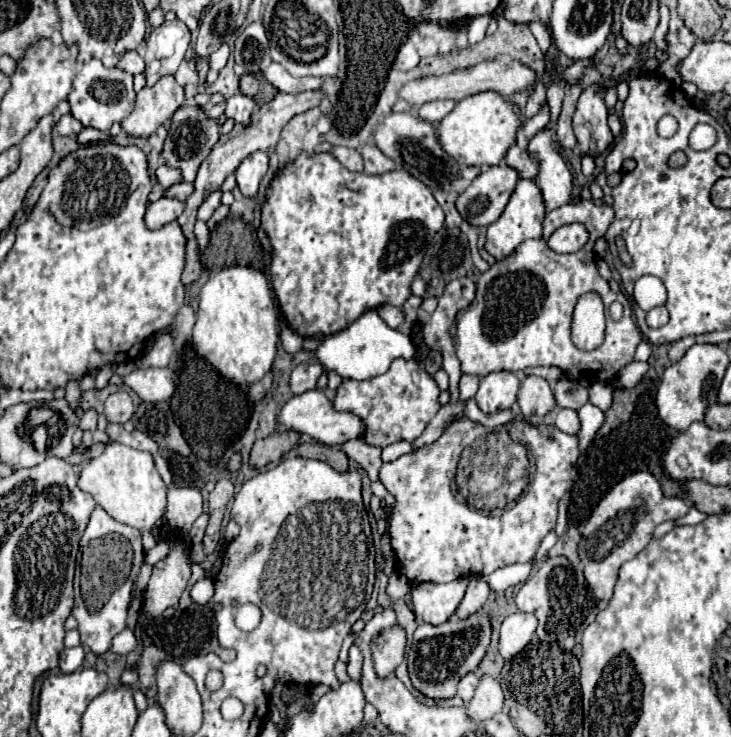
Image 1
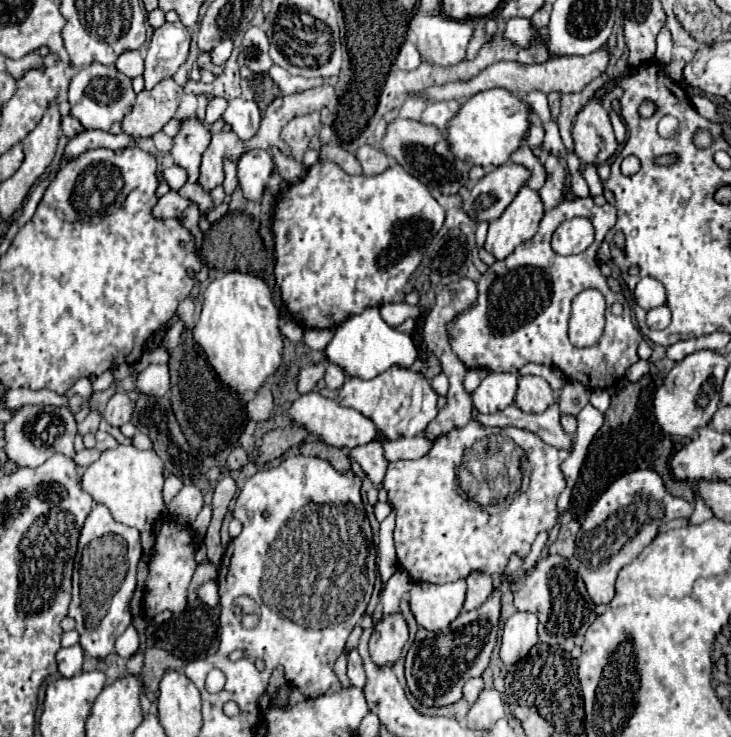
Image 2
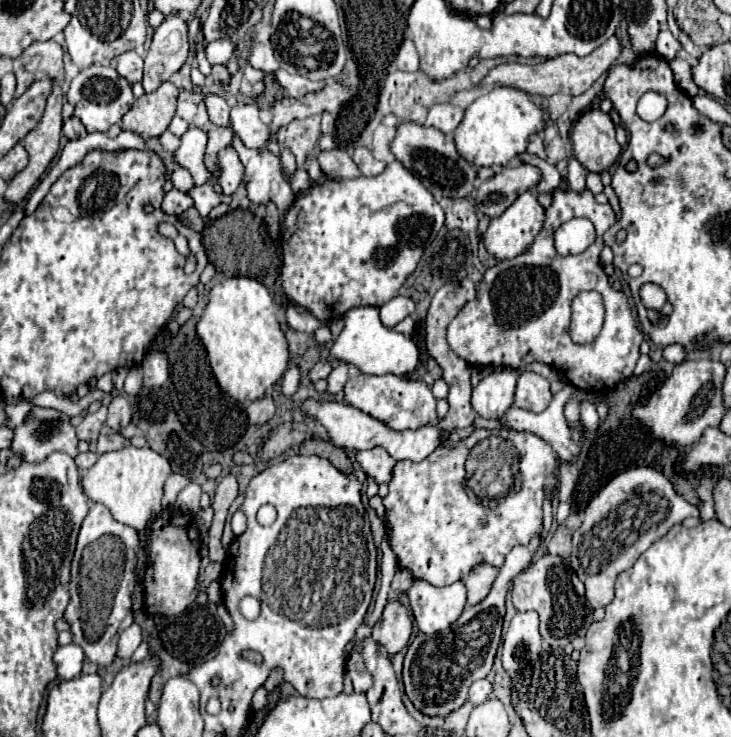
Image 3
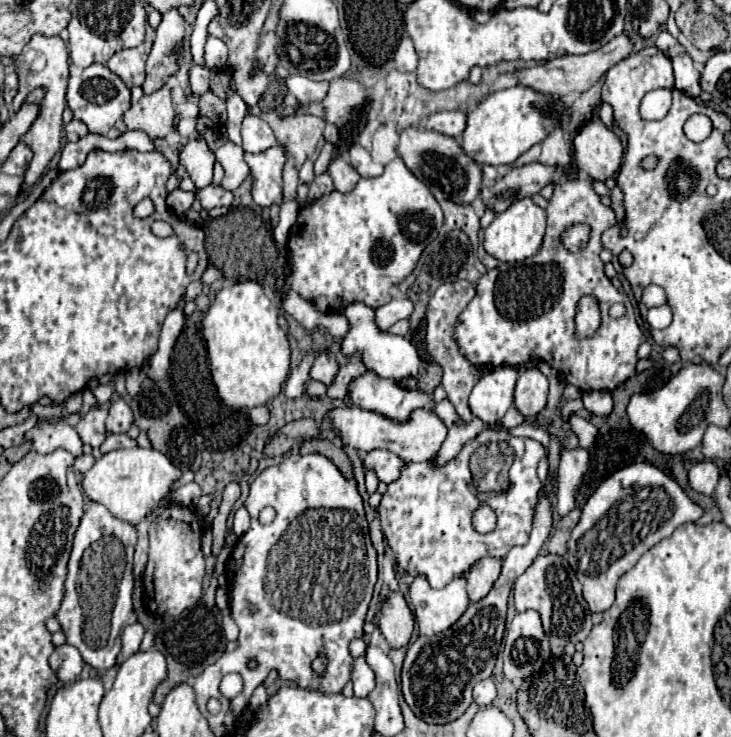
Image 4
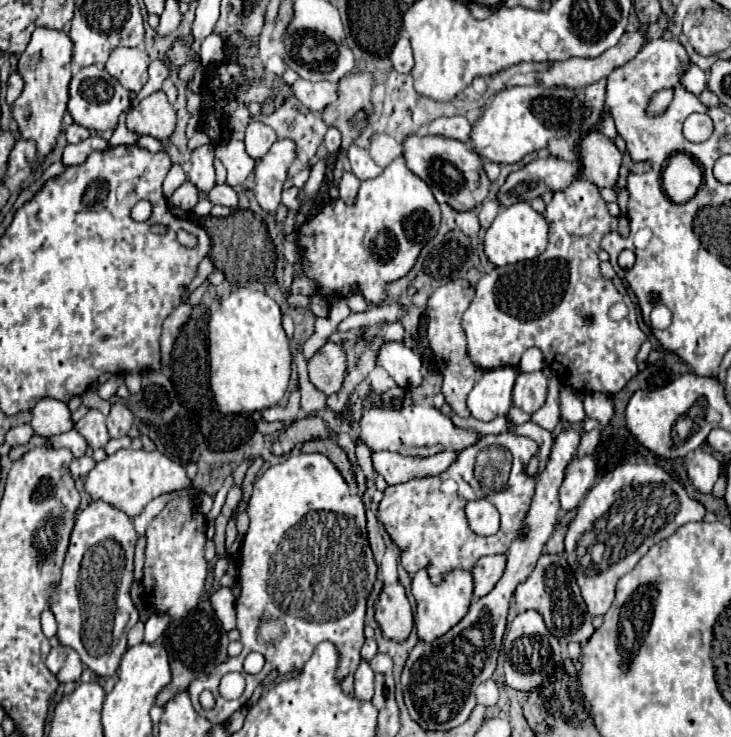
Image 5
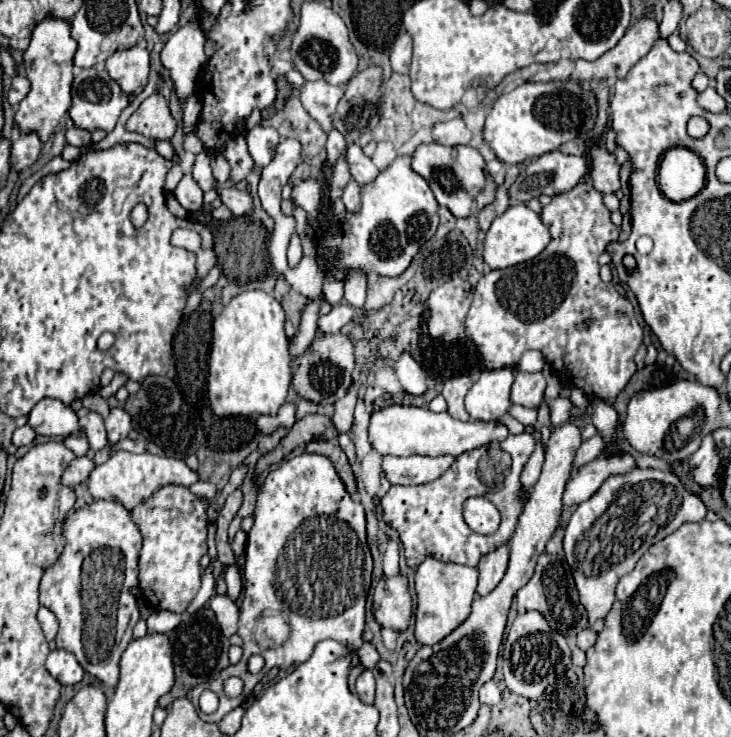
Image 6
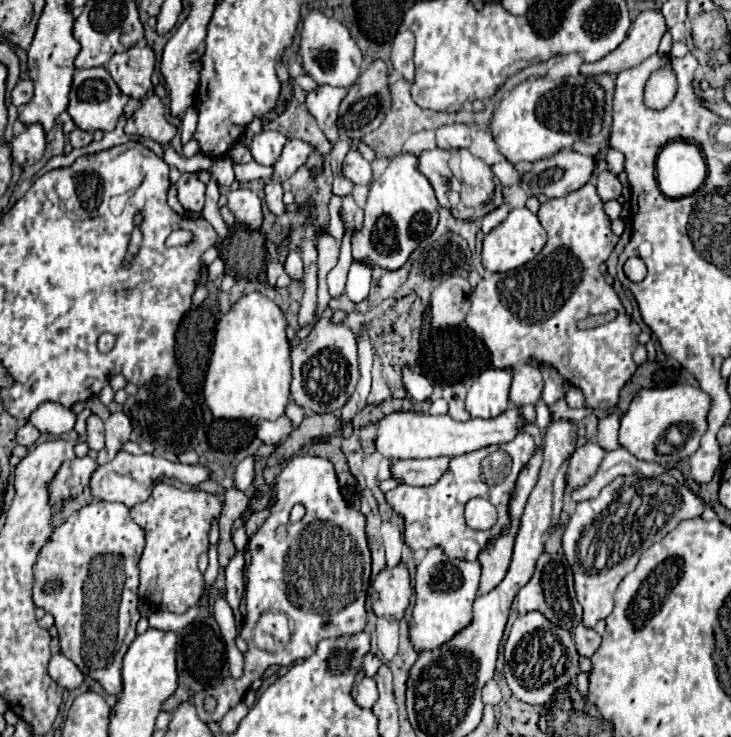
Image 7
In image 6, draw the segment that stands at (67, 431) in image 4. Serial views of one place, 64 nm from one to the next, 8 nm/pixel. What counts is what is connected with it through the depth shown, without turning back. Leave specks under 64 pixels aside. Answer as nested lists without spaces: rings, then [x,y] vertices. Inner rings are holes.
[[[70,434],[70,436],[64,438],[64,444],[66,444],[76,456],[84,456],[84,454],[88,452],[88,440],[86,440],[84,436],[74,436],[74,434]]]

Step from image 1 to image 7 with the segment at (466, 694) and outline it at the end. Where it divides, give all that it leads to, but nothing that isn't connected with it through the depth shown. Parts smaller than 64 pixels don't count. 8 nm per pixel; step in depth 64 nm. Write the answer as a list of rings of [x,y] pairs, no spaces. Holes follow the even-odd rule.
[[[494,680],[484,684],[484,688],[482,688],[482,702],[484,704],[498,704],[500,700],[502,700],[502,694],[500,694],[498,684]]]

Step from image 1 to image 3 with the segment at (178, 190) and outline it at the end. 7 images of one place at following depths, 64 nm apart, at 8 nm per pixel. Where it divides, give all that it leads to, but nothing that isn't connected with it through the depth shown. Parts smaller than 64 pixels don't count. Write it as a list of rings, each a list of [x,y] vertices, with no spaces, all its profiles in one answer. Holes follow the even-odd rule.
[[[206,182],[206,184],[202,184],[202,186],[192,186],[192,188],[188,190],[188,194],[192,196],[194,206],[196,206],[196,210],[200,212],[202,218],[206,218],[208,212],[210,212],[214,206],[218,206],[220,202],[226,202],[226,204],[230,202],[230,196],[216,194],[210,182]]]

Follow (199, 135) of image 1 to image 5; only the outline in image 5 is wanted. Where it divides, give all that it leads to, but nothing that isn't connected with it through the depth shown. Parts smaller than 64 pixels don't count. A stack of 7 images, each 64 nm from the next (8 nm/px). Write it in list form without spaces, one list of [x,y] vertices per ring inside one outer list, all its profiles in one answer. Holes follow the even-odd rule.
[[[211,144],[194,148],[190,156],[192,168],[188,172],[188,180],[204,193],[208,193],[215,186],[214,159],[214,146]]]

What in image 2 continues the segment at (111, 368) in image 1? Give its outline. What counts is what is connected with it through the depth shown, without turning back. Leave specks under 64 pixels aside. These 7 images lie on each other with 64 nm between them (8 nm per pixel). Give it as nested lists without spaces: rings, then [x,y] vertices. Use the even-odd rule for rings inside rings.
[[[107,370],[102,375],[95,378],[92,383],[94,392],[104,391],[108,389],[114,382],[114,376],[112,370]]]

